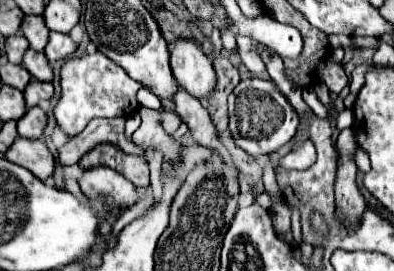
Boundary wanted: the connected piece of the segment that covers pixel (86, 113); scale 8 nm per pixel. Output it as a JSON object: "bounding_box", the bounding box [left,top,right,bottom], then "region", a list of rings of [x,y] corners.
{"bounding_box":[54,51,140,137],"region":[[[100,51],[94,55],[68,59],[60,71],[60,77],[62,97],[54,107],[54,117],[58,127],[68,137],[76,137],[78,133],[82,133],[88,121],[92,121],[94,117],[128,117],[134,109],[138,109],[136,93],[140,89],[140,83],[130,79],[120,65],[116,65]]]}

